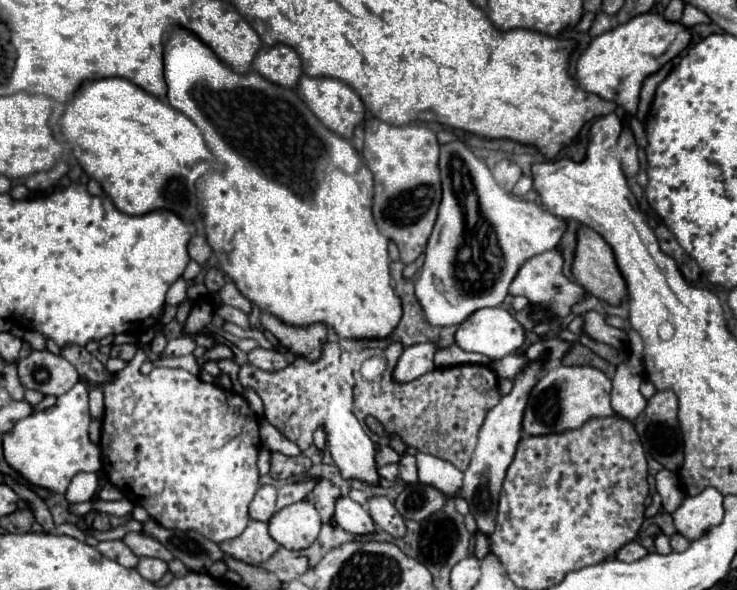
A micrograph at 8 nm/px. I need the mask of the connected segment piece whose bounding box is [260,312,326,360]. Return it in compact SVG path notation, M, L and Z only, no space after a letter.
M262 312L260 322L266 330L270 330L292 354L304 356L308 360L318 360L320 348L326 338L324 324L310 324L310 326L290 326L278 320L276 316Z

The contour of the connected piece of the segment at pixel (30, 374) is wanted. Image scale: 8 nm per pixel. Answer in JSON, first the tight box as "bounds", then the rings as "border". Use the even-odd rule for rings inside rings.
{"bounds":[18,350,80,396],"border":[[[34,350],[28,358],[20,360],[18,376],[24,388],[52,396],[68,392],[68,388],[72,388],[72,384],[76,384],[76,380],[80,378],[76,368],[72,368],[72,364],[64,356],[56,356],[48,350]]]}

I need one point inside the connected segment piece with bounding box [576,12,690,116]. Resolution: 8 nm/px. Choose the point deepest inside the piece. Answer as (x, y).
(613, 66)

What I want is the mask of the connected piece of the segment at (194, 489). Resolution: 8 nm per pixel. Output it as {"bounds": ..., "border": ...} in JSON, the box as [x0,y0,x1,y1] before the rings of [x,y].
{"bounds":[100,348,260,544],"border":[[[142,348],[138,349],[134,358],[128,362],[128,366],[122,368],[120,372],[116,372],[112,376],[112,380],[102,386],[104,406],[106,406],[104,418],[102,418],[102,438],[100,438],[102,464],[104,464],[102,468],[108,474],[108,466],[110,466],[110,482],[114,486],[118,486],[128,500],[144,504],[148,514],[154,516],[154,520],[160,526],[170,528],[170,530],[196,530],[202,536],[208,536],[208,540],[216,540],[216,544],[220,544],[224,540],[232,540],[240,532],[244,532],[244,528],[248,526],[248,522],[250,522],[250,518],[248,518],[248,504],[252,502],[252,496],[258,490],[258,478],[260,478],[260,474],[258,474],[260,434],[258,434],[256,416],[250,412],[246,400],[240,394],[236,394],[234,390],[224,390],[224,388],[220,388],[216,384],[202,382],[198,376],[194,376],[194,374],[182,370],[182,368],[154,368],[150,374],[140,374],[140,367],[147,360],[147,357],[148,352]]]}

